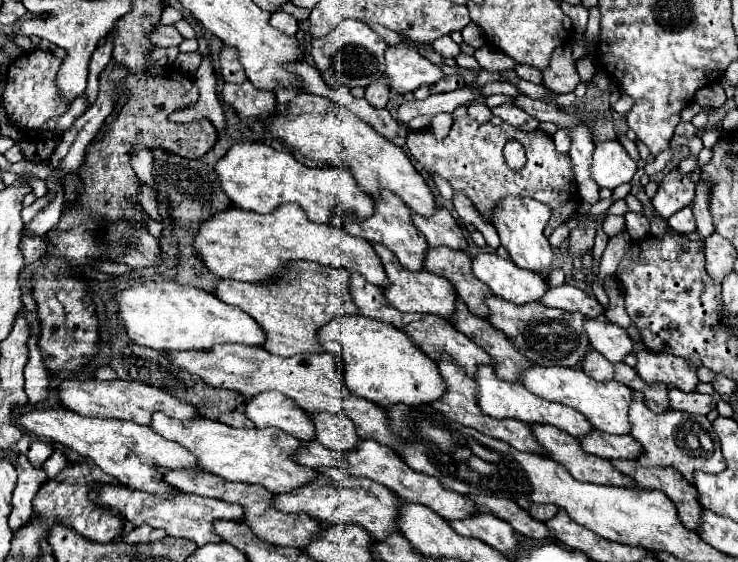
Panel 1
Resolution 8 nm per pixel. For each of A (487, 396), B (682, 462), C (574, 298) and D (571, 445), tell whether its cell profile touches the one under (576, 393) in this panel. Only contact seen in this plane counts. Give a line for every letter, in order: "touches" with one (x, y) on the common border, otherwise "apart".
A: touches (558, 403)
B: touches (628, 413)
C: apart
D: apart

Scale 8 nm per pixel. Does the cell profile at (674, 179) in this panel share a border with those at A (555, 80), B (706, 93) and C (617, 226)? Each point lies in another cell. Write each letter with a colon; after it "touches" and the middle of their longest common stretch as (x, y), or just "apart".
A: apart
B: apart
C: apart

